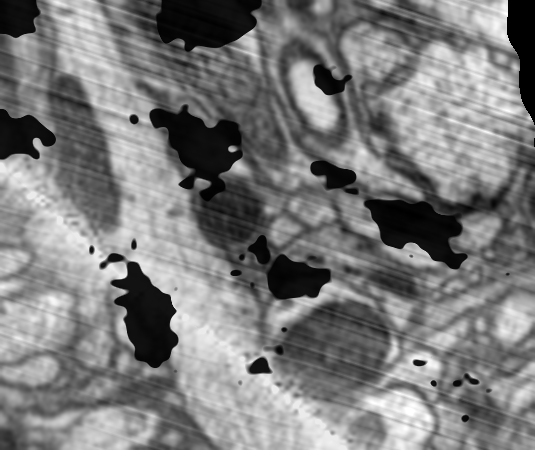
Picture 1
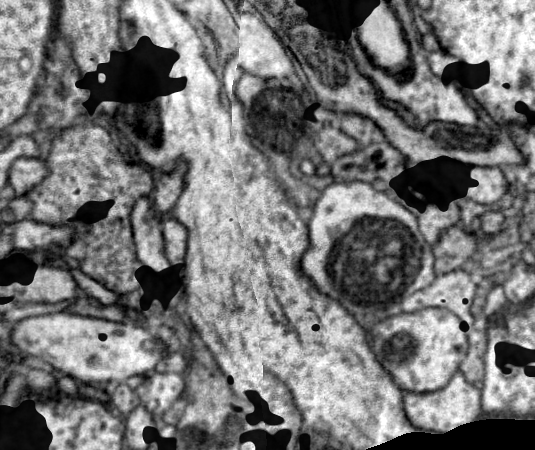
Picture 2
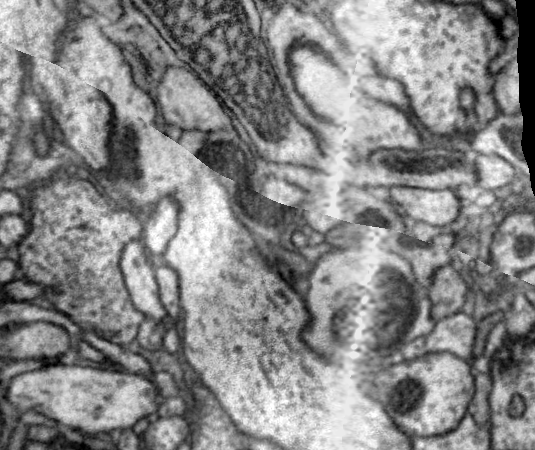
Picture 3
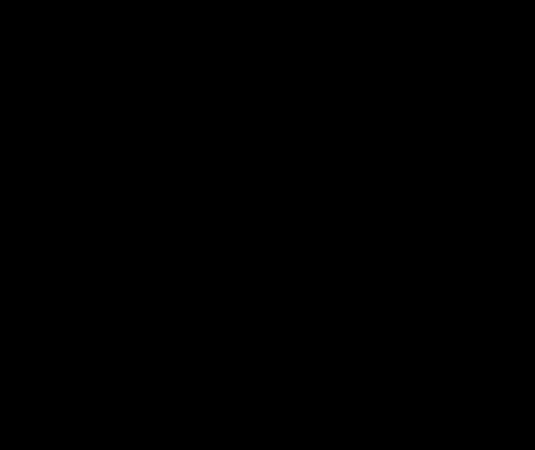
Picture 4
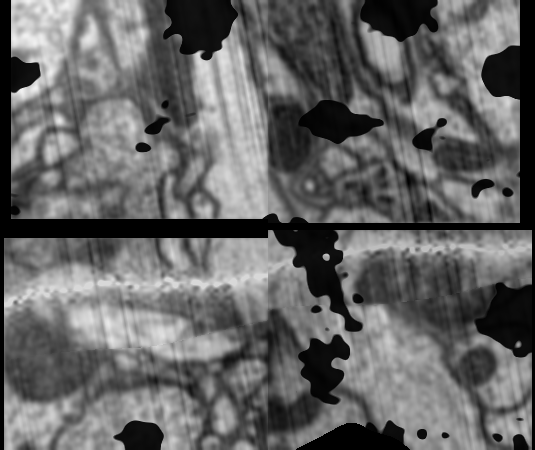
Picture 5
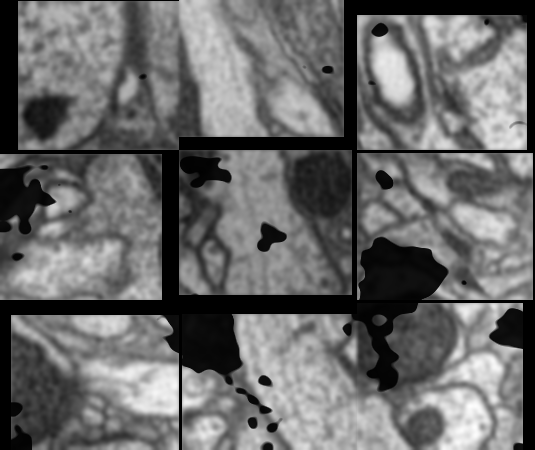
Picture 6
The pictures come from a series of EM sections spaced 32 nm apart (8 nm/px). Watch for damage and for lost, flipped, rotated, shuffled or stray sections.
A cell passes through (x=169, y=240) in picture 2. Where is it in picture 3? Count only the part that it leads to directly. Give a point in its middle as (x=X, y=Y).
(x=168, y=280)

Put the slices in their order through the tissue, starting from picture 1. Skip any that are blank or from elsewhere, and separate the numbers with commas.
1, 6, 5, 2, 3

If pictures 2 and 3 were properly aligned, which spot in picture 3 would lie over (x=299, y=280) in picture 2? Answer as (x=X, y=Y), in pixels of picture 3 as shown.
(x=299, y=353)

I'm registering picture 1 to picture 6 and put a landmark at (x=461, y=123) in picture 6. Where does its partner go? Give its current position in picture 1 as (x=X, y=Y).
(x=390, y=144)

